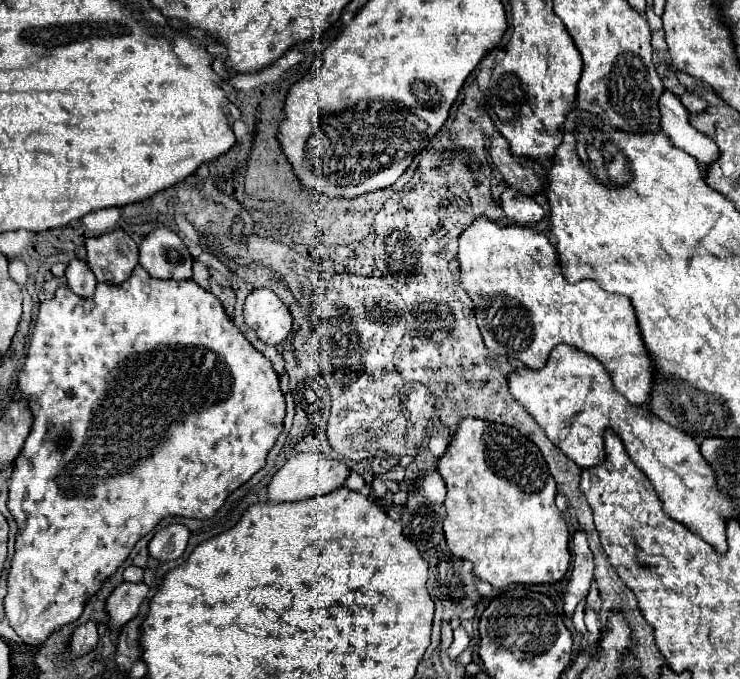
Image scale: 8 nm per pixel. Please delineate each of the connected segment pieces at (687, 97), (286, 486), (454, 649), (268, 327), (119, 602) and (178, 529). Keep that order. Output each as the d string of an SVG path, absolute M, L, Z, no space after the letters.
M673 84L673 88L669 88L669 90L673 90L677 96L679 96L679 100L683 102L683 106L691 112L691 114L699 114L699 112L703 112L705 108L707 108L707 102L703 100L703 98L699 98L699 96L695 96L695 94L691 94L685 86L675 86Z
M313 452L295 454L271 478L269 488L267 488L269 500L271 502L297 502L297 500L307 500L307 498L315 498L321 494L329 494L341 488L347 476L349 476L349 466L343 460L331 460L331 458L325 458L323 454L313 454Z
M459 626L459 628L453 632L453 644L449 646L449 656L451 656L451 658L457 658L457 656L467 648L467 644L469 644L469 636L467 636L467 632Z
M259 288L247 296L245 322L263 342L277 346L289 336L293 318L289 308L281 302L281 298L277 298L275 292L269 288Z
M123 582L113 590L113 594L107 600L107 612L111 616L109 628L113 640L119 636L117 634L119 628L139 614L139 608L147 600L147 594L149 594L149 586L145 582L137 582L137 584Z
M171 524L167 528L161 528L153 536L153 540L149 542L149 554L159 562L177 560L185 552L187 540L189 540L189 530L181 524Z

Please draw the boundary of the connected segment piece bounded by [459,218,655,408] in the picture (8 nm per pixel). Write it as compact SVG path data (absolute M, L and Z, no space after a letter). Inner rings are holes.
M485 218L475 220L459 238L459 264L461 264L461 284L475 302L475 316L479 330L483 334L485 346L497 354L513 360L521 360L531 370L541 370L547 364L551 350L559 344L569 344L595 356L611 374L615 388L635 406L649 406L651 382L655 378L655 366L645 352L643 336L639 334L635 310L625 296L609 294L599 288L597 282L583 280L579 284L569 284L555 262L555 248L547 236L523 228L523 226L499 226Z

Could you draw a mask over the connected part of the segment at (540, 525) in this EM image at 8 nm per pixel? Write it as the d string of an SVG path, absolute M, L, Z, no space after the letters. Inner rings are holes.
M465 418L461 422L457 434L453 436L447 452L443 454L443 458L439 458L439 474L443 476L443 480L447 484L447 498L445 498L447 516L443 520L443 532L445 532L445 538L447 538L447 546L449 546L451 554L455 554L457 558L473 562L473 574L479 580L487 580L493 588L499 588L499 590L507 588L509 584L555 584L555 582L563 580L563 576L569 570L569 562L571 562L569 530L567 530L565 518L561 516L561 512L555 506L555 480L549 474L549 470L547 470L547 464L543 460L541 450L529 438L525 438L519 430L503 426L503 424L475 420L475 418Z

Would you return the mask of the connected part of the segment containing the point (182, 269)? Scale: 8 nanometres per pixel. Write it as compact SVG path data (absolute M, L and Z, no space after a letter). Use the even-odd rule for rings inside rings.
M155 228L139 246L139 264L161 280L191 278L193 258L183 240L169 228Z

